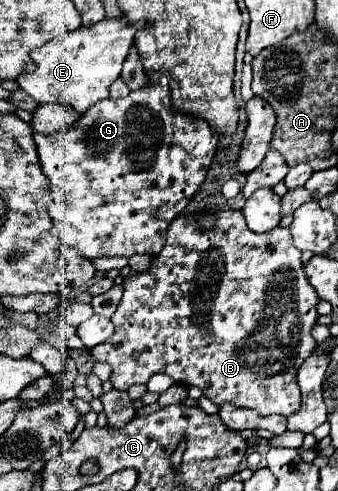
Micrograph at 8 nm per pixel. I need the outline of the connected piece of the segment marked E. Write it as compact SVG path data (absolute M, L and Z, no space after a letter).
M103 18L93 26L79 28L65 36L57 36L49 40L43 48L31 52L37 70L33 74L19 76L19 88L33 96L39 104L63 102L83 114L99 100L109 98L109 86L121 76L121 66L129 54L135 32L145 26L147 22L143 20L129 24L119 18Z

